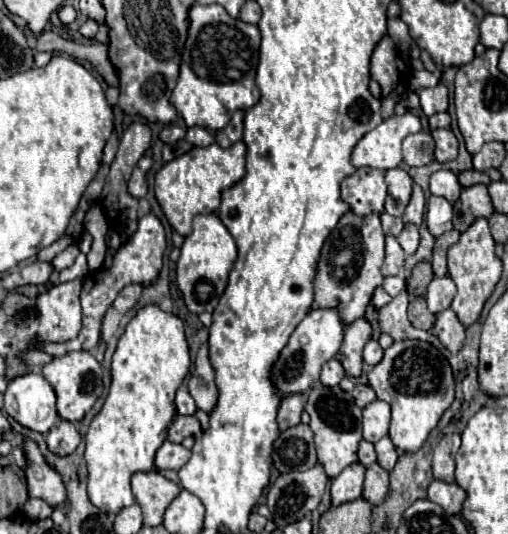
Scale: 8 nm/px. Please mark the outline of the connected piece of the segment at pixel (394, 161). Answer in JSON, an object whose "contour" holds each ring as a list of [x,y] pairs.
{"contour":[[[407,111],[403,117],[389,117],[369,131],[353,149],[353,167],[373,167],[379,171],[401,165],[401,143],[407,135],[421,131],[419,117]]]}

